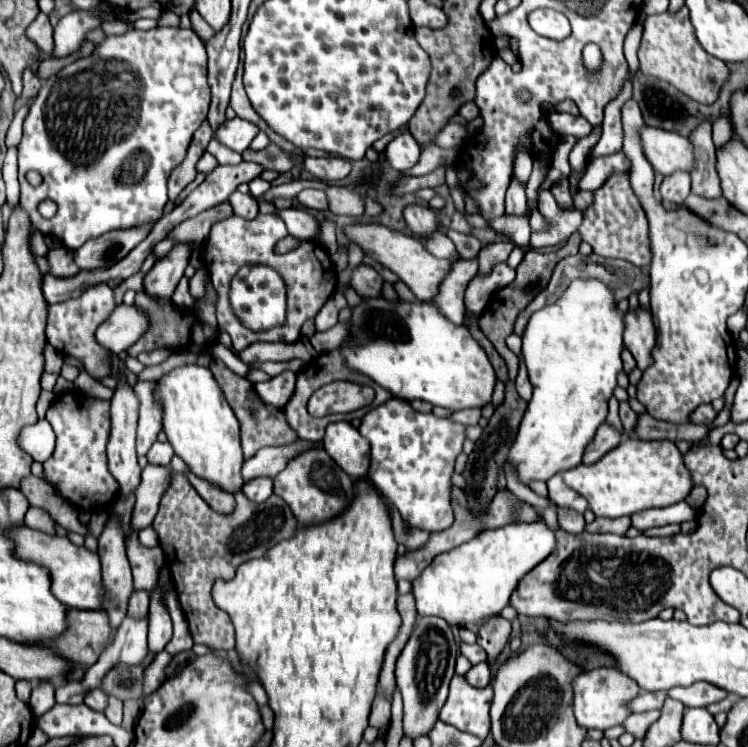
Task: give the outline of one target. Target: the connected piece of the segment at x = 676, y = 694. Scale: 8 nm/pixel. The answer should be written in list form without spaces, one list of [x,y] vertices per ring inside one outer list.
[[[695,682],[695,684],[687,686],[687,688],[681,688],[681,686],[671,688],[669,698],[679,700],[685,706],[695,708],[695,706],[709,706],[713,702],[719,702],[719,700],[727,698],[727,692],[713,686],[713,684],[709,684],[709,682]]]

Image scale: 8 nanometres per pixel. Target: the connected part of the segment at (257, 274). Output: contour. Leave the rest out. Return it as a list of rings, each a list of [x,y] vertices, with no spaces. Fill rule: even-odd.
[[[241,266],[241,270],[233,276],[229,288],[229,304],[233,314],[241,320],[241,324],[253,332],[265,332],[285,324],[287,316],[287,286],[277,270],[269,266]]]

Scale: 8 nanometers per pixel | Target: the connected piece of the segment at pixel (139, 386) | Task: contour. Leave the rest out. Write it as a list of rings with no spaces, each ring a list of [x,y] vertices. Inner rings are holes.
[[[137,382],[133,386],[139,398],[139,424],[137,424],[137,456],[145,456],[147,450],[157,440],[161,430],[161,410],[155,404],[153,382]]]

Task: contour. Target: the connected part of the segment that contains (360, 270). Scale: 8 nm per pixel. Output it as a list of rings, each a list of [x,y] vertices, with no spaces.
[[[359,264],[351,272],[351,288],[359,296],[379,296],[383,278],[367,264]]]

